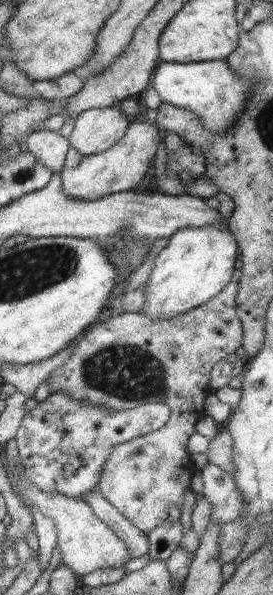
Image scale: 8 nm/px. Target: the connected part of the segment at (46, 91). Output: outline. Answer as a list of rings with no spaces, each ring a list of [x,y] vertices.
[[[69,71],[56,79],[31,81],[31,87],[44,100],[59,102],[71,98],[81,90],[85,79],[74,71]]]

